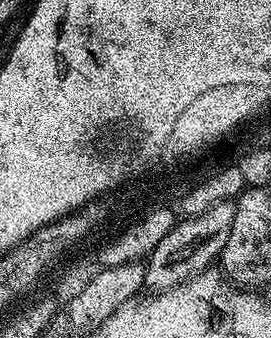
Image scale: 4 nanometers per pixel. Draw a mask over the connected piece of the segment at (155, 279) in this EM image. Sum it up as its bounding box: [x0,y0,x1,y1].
[144,201,235,294]

